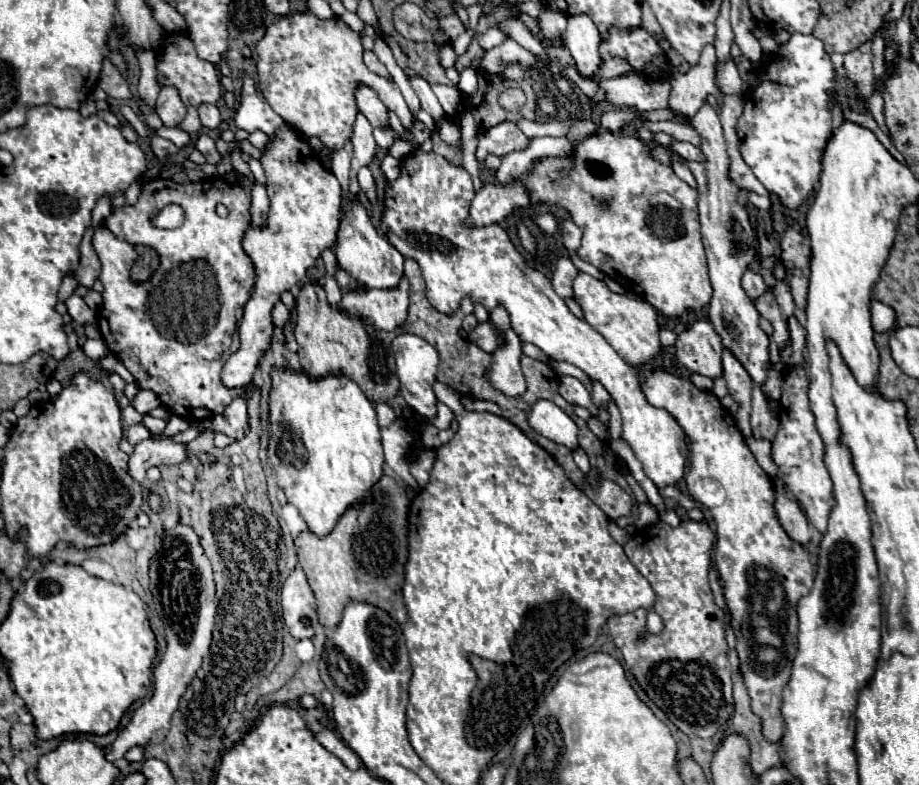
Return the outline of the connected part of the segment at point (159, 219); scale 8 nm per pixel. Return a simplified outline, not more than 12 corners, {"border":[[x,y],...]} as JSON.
{"border":[[174,204],[166,206],[152,220],[162,229],[179,227],[183,209]]}

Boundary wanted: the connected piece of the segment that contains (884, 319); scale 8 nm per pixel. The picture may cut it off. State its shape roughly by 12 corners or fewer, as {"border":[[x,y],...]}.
{"border":[[880,301],[870,303],[872,329],[882,333],[896,325],[896,313]]}

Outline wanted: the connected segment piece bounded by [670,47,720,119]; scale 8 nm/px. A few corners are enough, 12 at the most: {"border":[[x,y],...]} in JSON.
{"border":[[714,47],[670,79],[670,109],[694,117],[718,97]]}

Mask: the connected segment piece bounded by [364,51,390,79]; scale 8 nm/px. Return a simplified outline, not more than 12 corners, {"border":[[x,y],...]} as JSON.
{"border":[[364,51],[364,63],[372,73],[390,79],[386,67],[372,51]]}

